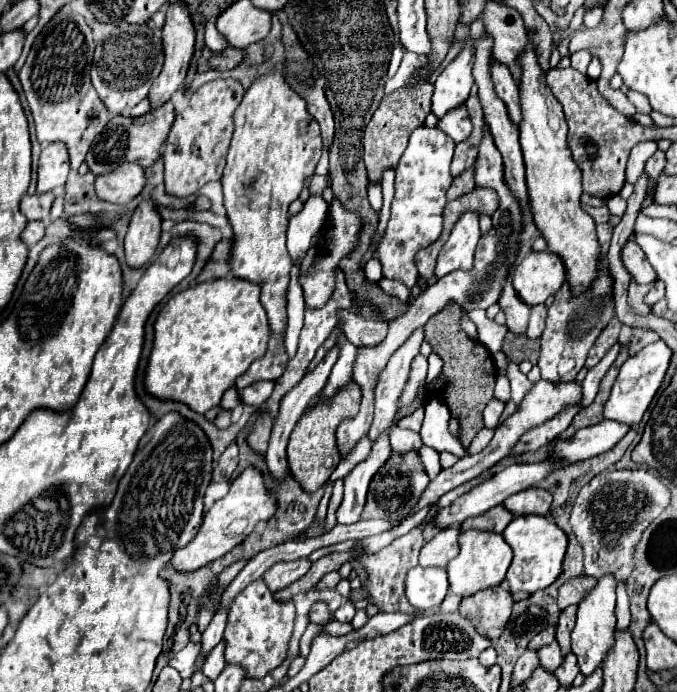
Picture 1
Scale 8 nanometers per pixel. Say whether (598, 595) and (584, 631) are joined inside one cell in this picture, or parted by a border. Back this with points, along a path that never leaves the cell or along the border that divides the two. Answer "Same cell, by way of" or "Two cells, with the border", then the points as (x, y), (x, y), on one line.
Same cell, by way of (585, 630)

